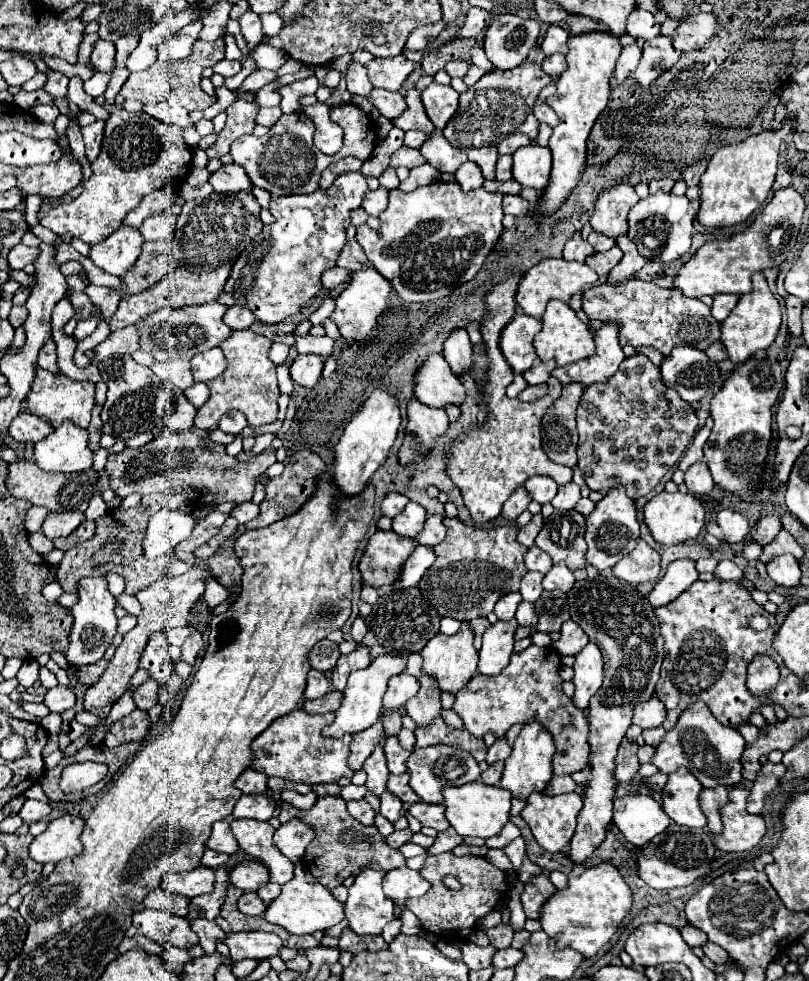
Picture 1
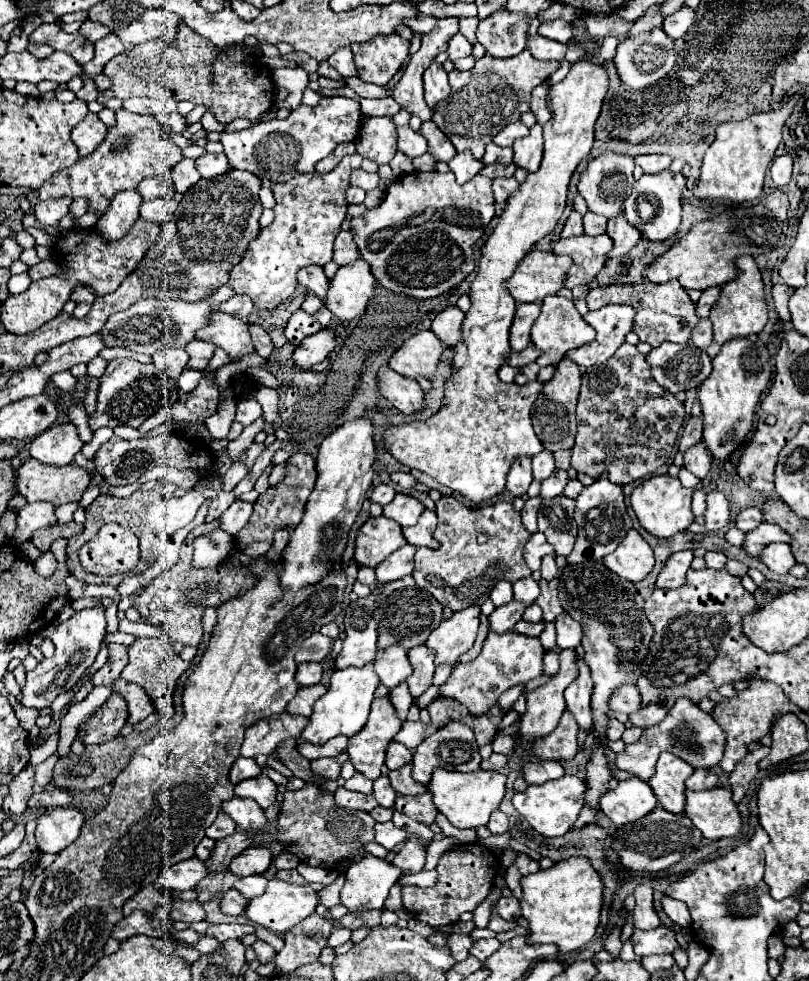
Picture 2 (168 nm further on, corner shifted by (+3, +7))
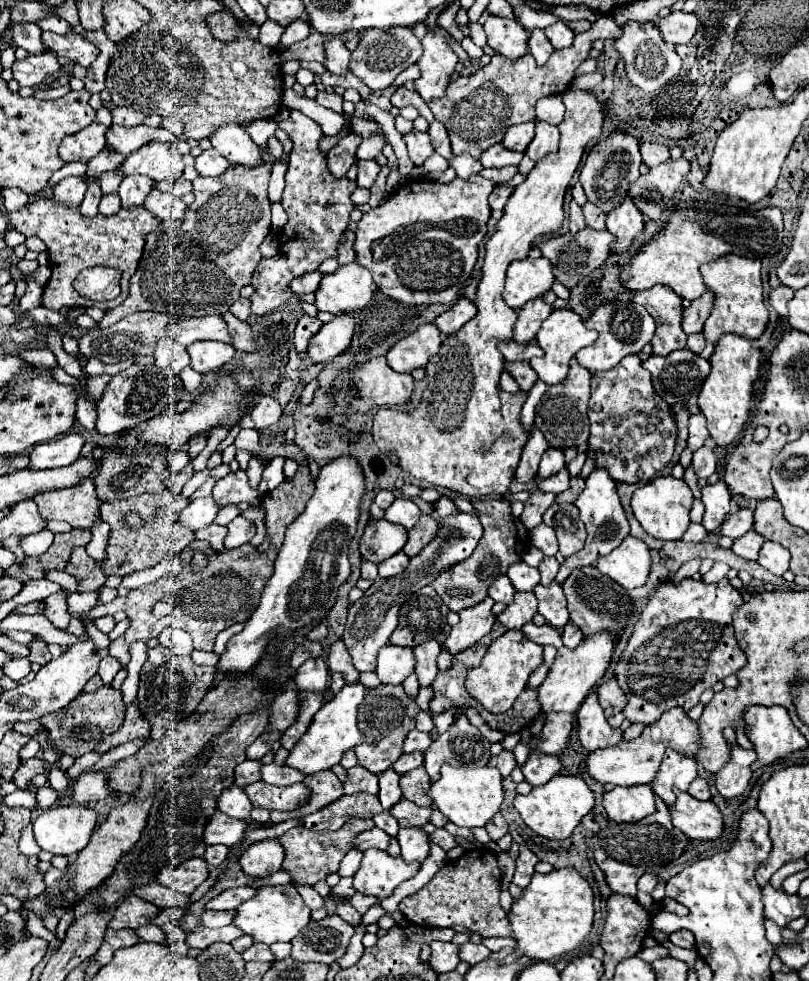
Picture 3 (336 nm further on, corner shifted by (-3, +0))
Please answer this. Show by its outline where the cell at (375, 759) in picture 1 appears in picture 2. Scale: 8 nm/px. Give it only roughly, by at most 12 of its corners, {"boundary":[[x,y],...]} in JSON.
{"boundary":[[376,698],[362,732],[350,738],[354,768],[376,780],[400,730],[388,698]]}

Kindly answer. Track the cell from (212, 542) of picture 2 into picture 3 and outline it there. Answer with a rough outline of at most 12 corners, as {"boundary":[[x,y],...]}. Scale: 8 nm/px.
{"boundary":[[226,525],[196,531],[196,539],[206,539],[214,549],[224,549]]}

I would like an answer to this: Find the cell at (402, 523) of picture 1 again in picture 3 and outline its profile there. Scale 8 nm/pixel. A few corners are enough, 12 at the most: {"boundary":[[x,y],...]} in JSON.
{"boundary":[[394,499],[384,515],[390,523],[412,529],[420,517],[414,501]]}

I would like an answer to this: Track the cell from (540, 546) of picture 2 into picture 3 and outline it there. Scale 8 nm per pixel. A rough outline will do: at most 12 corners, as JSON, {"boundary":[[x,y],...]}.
{"boundary":[[540,523],[530,531],[530,543],[544,555],[556,555],[552,527]]}

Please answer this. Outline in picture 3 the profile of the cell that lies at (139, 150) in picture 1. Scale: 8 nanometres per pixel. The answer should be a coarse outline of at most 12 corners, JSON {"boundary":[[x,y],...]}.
{"boundary":[[148,143],[126,157],[124,175],[176,181],[182,155],[170,143]]}

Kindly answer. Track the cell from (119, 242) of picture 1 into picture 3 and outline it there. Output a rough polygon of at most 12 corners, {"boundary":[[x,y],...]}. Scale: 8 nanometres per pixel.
{"boundary":[[126,175],[120,183],[122,207],[144,203],[154,181]]}

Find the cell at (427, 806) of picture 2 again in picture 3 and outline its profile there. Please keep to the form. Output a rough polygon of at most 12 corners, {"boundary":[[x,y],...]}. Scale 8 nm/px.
{"boundary":[[400,799],[390,813],[400,827],[424,827],[432,807]]}

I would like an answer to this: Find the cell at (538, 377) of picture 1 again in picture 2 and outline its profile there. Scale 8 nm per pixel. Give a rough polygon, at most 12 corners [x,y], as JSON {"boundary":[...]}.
{"boundary":[[528,346],[518,354],[510,354],[508,364],[524,368],[542,356],[536,346]]}

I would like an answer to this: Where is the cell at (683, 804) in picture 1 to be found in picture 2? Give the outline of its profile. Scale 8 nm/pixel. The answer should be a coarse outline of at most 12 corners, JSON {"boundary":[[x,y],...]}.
{"boundary":[[662,752],[650,786],[660,806],[684,814],[690,764]]}

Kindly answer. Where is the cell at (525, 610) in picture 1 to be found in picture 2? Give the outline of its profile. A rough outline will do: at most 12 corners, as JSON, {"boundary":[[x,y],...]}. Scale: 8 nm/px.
{"boundary":[[532,578],[514,584],[514,600],[534,604],[540,588]]}

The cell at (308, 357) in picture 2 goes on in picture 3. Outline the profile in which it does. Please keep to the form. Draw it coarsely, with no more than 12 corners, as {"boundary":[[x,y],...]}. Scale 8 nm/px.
{"boundary":[[336,315],[310,339],[308,357],[328,363],[344,353],[354,319]]}

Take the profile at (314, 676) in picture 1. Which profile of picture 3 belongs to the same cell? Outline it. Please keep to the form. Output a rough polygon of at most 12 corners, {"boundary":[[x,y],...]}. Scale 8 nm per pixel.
{"boundary":[[324,657],[308,659],[294,675],[300,691],[328,687]]}

